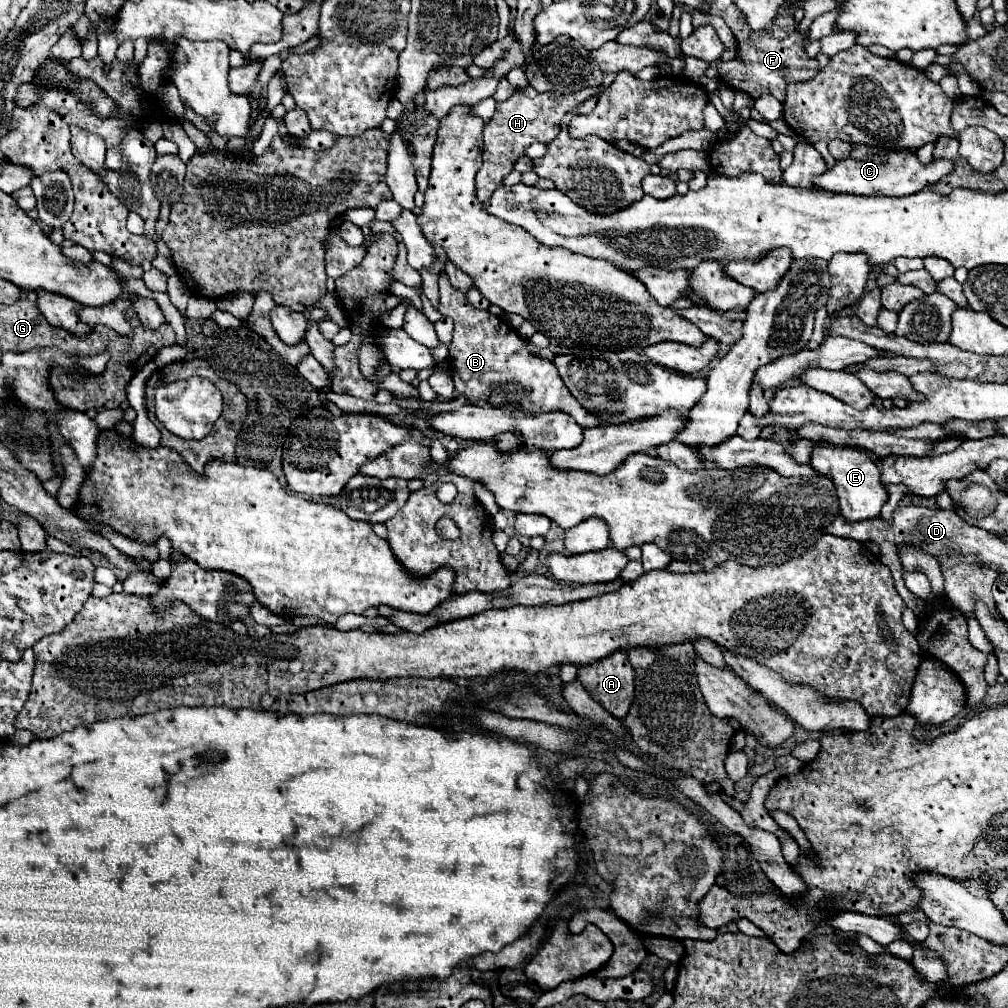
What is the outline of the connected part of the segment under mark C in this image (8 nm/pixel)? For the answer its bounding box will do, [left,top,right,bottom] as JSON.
[817,145,953,197]

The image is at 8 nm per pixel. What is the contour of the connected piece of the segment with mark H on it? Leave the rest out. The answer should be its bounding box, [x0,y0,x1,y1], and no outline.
[477,87,605,203]

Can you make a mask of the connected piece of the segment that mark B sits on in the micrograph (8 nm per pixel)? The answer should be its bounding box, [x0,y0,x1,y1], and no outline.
[437,273,599,429]

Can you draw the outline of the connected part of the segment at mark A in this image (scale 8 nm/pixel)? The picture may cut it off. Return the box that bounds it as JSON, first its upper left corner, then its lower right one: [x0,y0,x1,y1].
[577,651,635,719]

